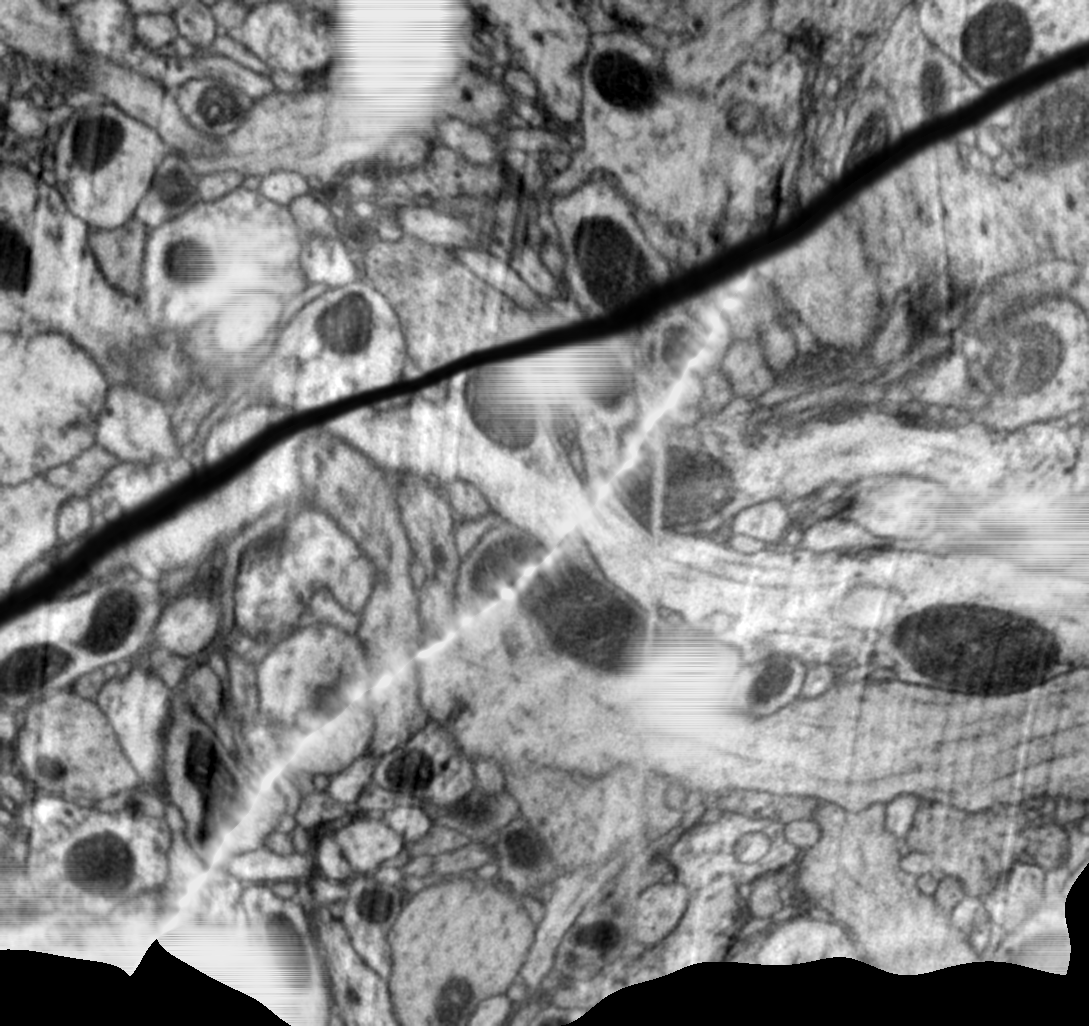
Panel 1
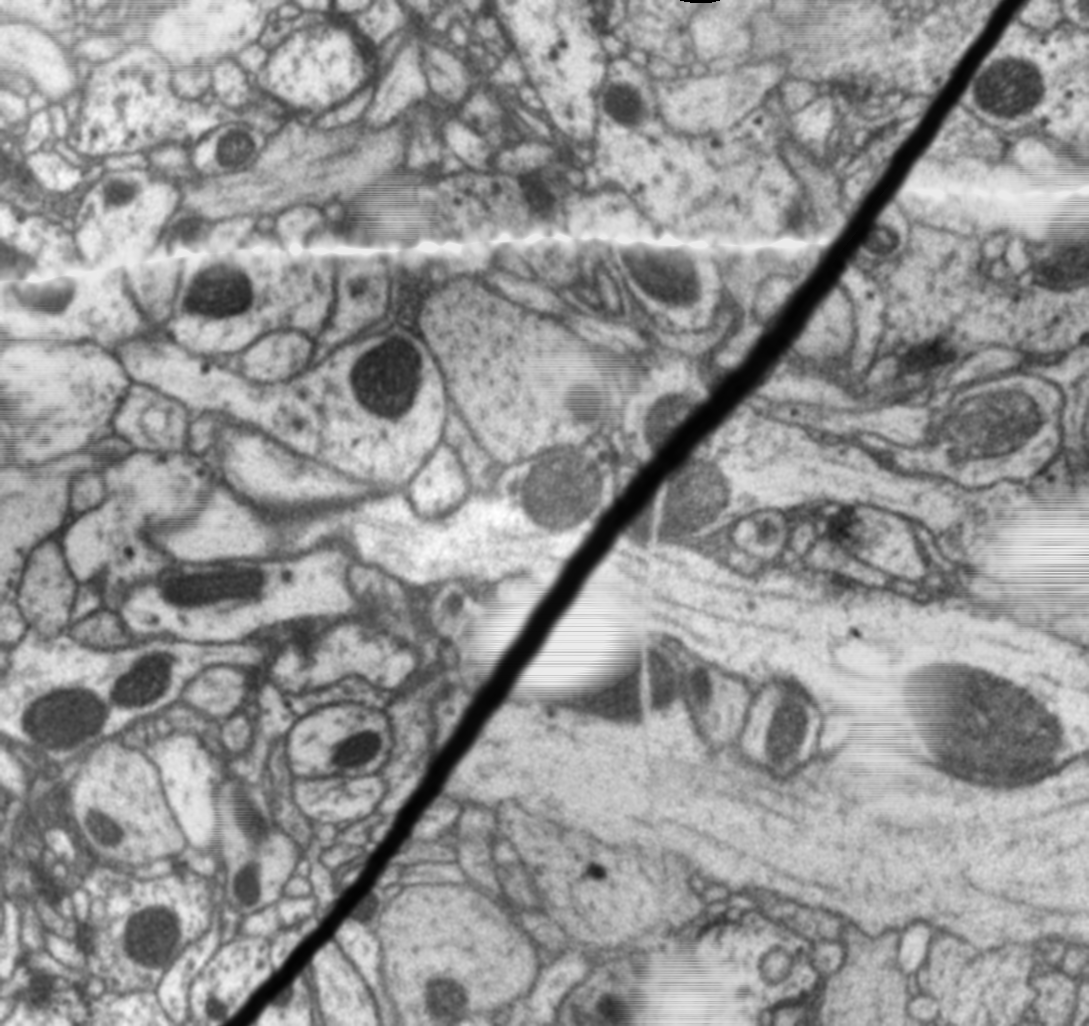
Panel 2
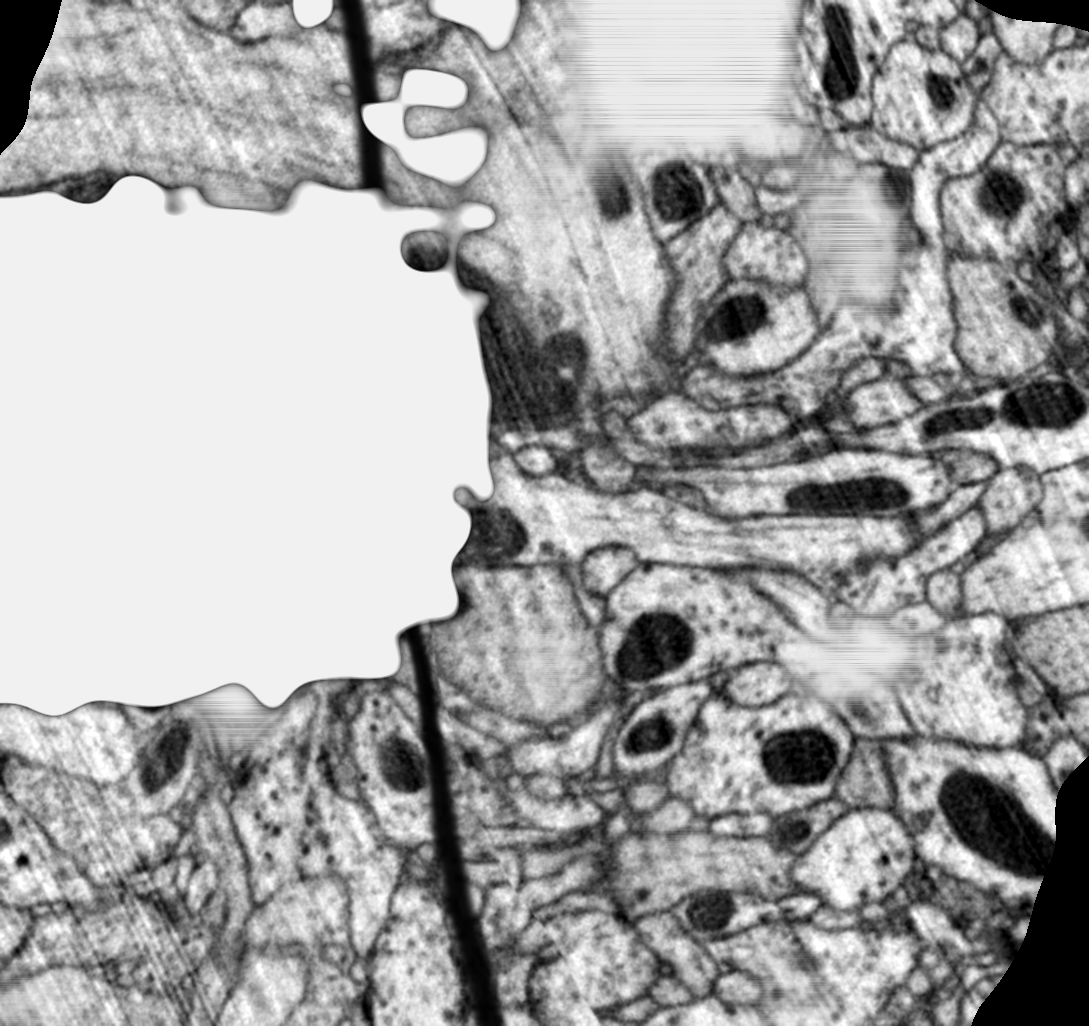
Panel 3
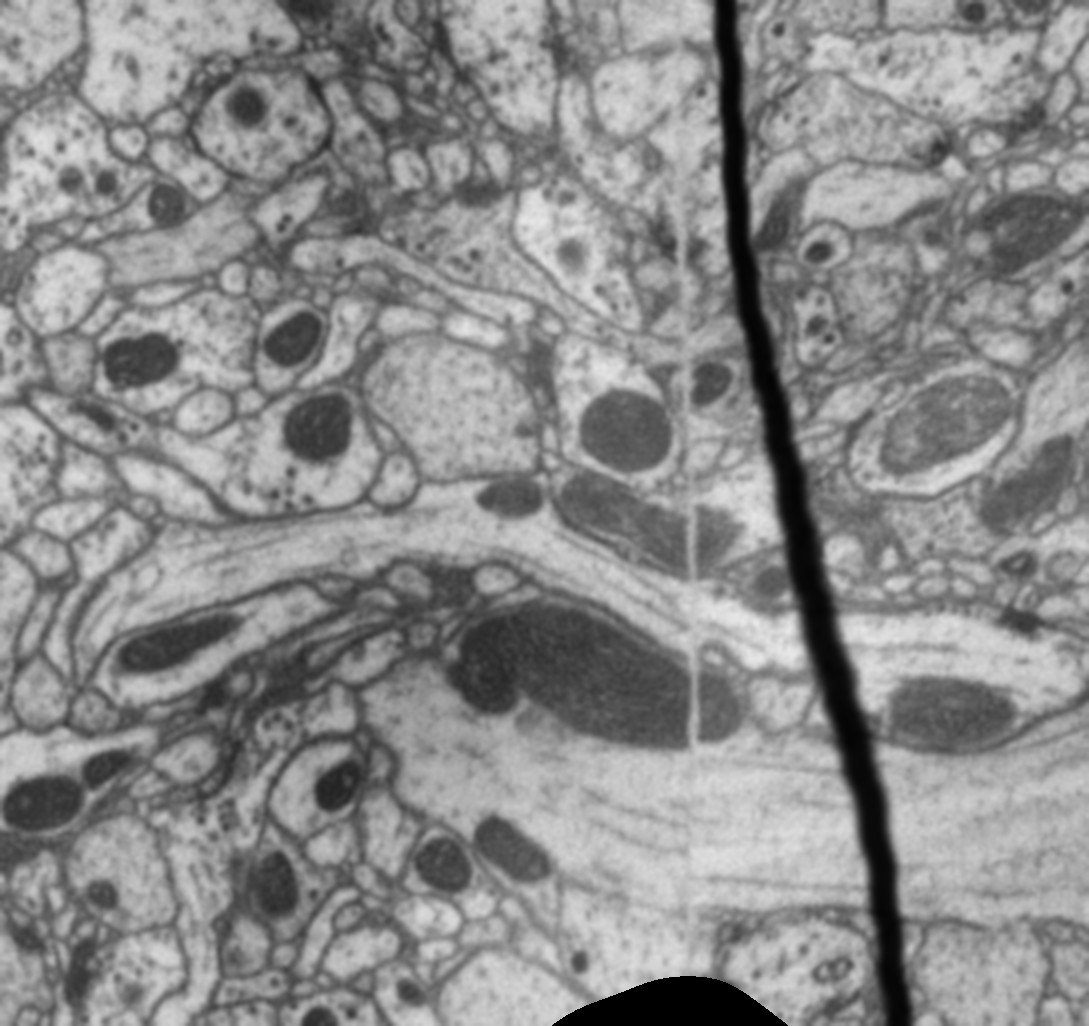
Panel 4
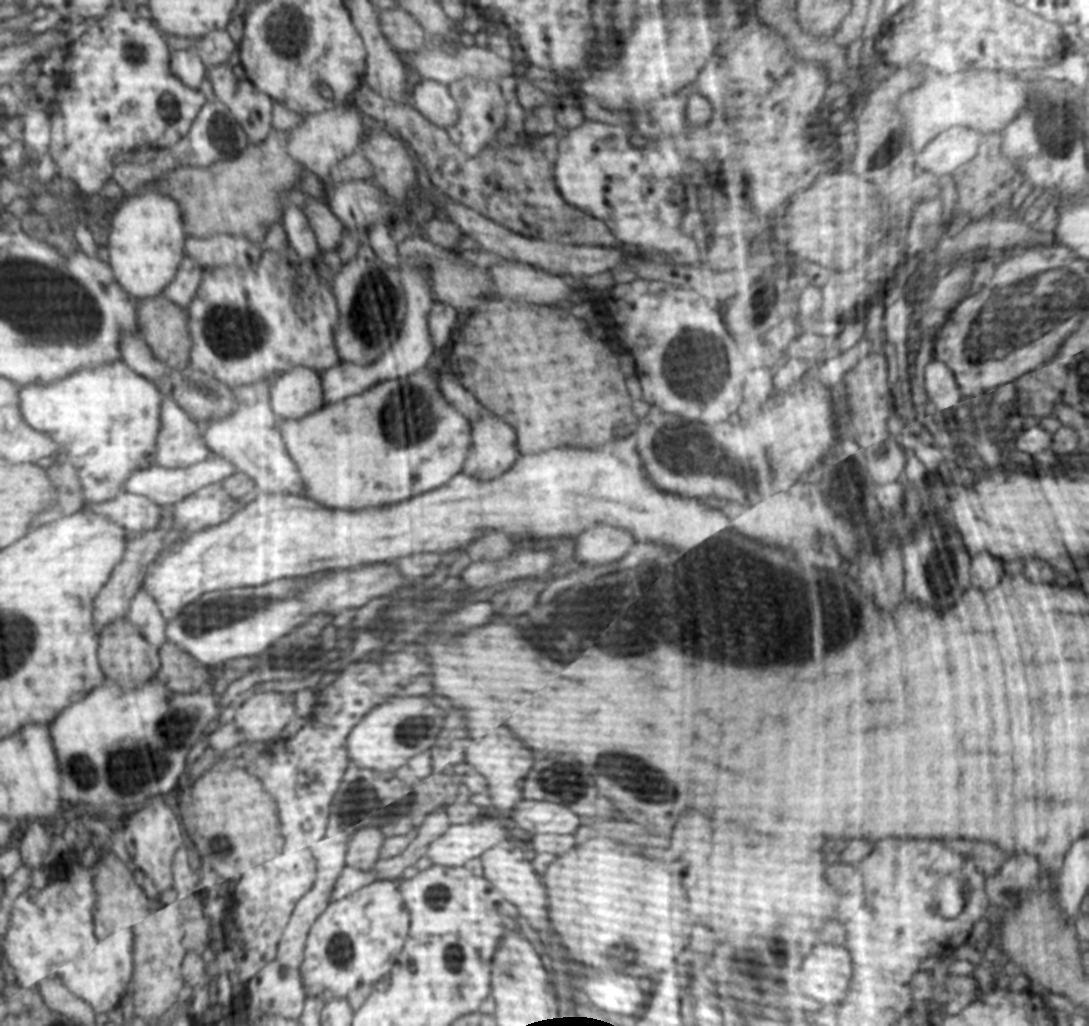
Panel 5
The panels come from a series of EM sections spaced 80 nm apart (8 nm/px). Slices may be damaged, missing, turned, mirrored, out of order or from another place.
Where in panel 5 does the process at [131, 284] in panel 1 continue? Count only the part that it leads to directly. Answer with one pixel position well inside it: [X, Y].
[165, 331]

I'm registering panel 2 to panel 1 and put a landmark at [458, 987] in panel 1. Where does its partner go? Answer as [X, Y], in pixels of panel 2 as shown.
[447, 991]

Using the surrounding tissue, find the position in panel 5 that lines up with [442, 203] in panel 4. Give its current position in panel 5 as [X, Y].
[482, 148]

